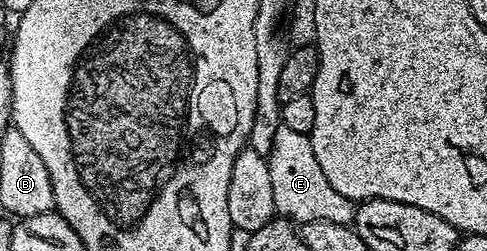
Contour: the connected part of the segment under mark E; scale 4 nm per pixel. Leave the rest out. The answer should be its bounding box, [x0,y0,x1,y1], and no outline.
[268,128,355,225]

